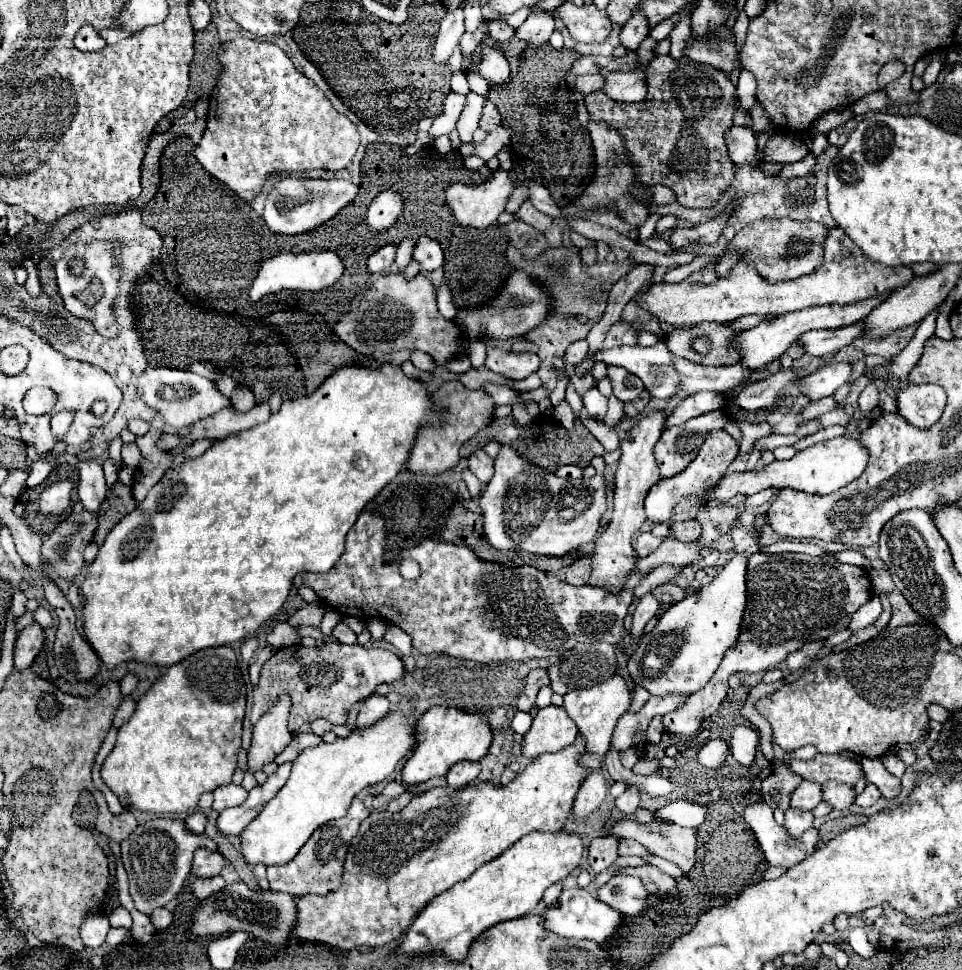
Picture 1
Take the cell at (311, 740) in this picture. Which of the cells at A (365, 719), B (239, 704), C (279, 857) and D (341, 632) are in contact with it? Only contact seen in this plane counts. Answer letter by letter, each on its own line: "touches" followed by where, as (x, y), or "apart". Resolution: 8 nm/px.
A: apart
B: apart
C: touches (306, 748)
D: apart

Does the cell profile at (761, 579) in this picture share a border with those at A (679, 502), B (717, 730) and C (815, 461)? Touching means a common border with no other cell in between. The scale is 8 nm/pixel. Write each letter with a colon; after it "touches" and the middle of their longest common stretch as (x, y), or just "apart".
A: apart
B: touches (716, 710)
C: apart

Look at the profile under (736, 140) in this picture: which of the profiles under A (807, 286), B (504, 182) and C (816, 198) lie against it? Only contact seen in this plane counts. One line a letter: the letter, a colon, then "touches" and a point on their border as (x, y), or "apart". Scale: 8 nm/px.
A: apart
B: apart
C: touches (746, 163)

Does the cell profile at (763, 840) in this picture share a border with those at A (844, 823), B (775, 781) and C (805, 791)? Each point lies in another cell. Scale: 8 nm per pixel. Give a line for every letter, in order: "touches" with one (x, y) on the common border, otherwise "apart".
A: touches (818, 837)
B: touches (767, 804)
C: apart

